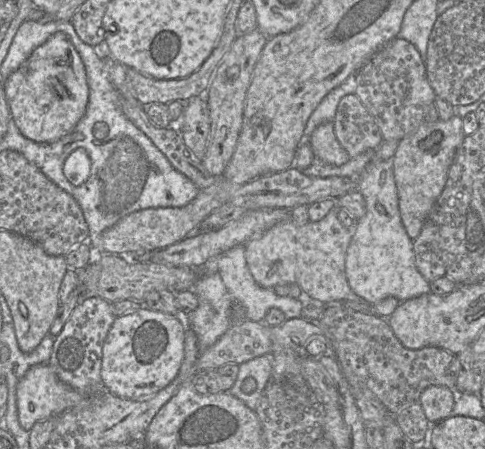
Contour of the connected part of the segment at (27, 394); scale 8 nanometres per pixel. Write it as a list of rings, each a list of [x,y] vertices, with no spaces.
[[[48,364],[32,366],[21,378],[16,388],[18,418],[21,426],[30,431],[33,425],[51,416],[60,416],[78,406],[87,395],[79,393],[57,377],[54,369]]]

